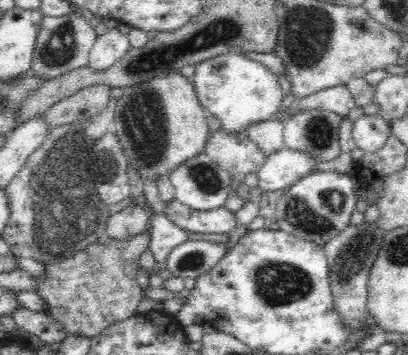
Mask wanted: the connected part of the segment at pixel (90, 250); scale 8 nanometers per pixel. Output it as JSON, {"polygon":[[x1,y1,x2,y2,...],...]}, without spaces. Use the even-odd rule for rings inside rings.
{"polygon":[[149,231,137,234,127,241,114,241,106,233,99,238,93,245,71,257,57,263,43,263,43,273,36,279,35,292,45,300,47,309,44,311,68,334,92,338,110,325,138,313,137,306,142,300,141,286,135,277,140,255,150,245]]}

